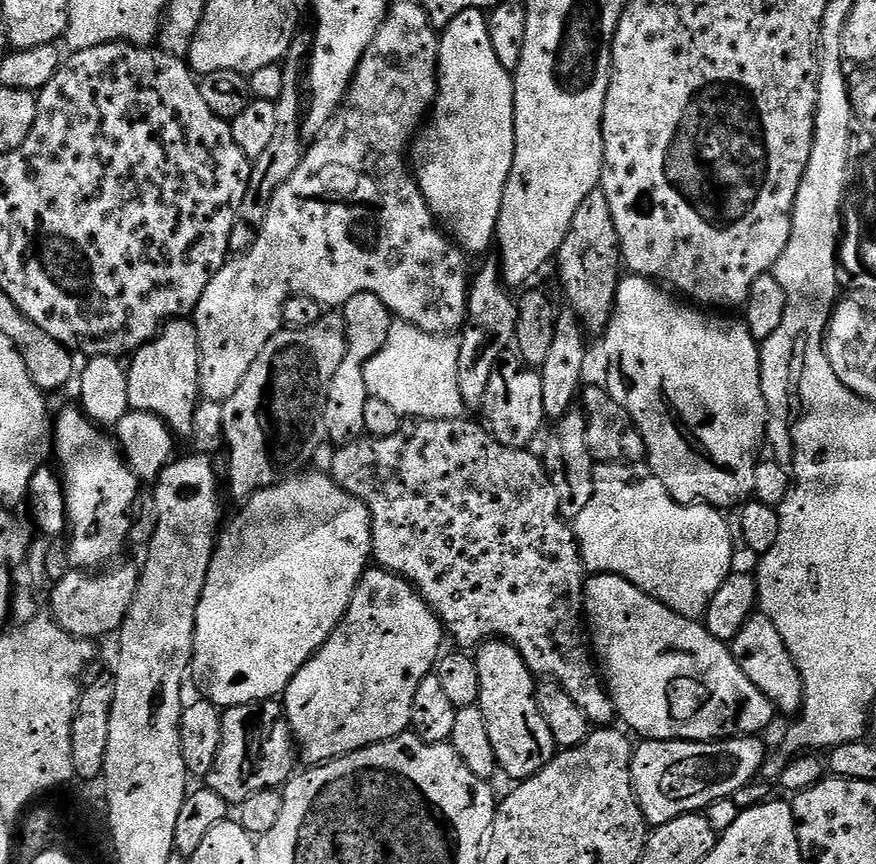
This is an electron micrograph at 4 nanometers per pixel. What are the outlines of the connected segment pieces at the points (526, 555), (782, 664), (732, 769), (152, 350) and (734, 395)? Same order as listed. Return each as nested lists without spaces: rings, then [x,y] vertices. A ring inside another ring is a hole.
[[[408,418],[403,421],[398,434],[390,434],[390,438],[374,438],[367,434],[349,444],[341,444],[336,448],[332,471],[330,473],[338,486],[342,486],[354,498],[358,498],[372,515],[372,560],[387,572],[402,576],[411,582],[412,587],[431,605],[433,612],[444,625],[449,637],[457,640],[459,647],[472,650],[486,640],[499,638],[520,649],[526,666],[540,678],[551,678],[560,684],[578,706],[582,706],[582,714],[586,714],[589,725],[608,726],[617,719],[616,707],[612,694],[602,679],[601,669],[594,659],[594,649],[590,643],[590,633],[586,627],[584,615],[584,581],[586,569],[584,558],[580,553],[580,541],[576,538],[573,525],[565,520],[558,506],[558,490],[554,490],[554,482],[544,468],[543,459],[536,456],[528,448],[511,448],[498,442],[495,436],[483,423],[475,424],[469,418]]]
[[[753,614],[751,618],[744,623],[742,630],[730,642],[732,657],[742,666],[746,678],[762,690],[770,698],[772,704],[775,704],[781,713],[784,712],[789,718],[795,717],[804,707],[804,683],[800,677],[798,666],[782,638],[778,634],[778,626],[770,622],[770,618],[763,614]]]
[[[734,736],[727,740],[650,740],[645,739],[644,744],[637,743],[632,754],[632,785],[636,791],[636,800],[640,804],[640,809],[644,815],[645,820],[649,825],[655,826],[657,824],[665,824],[674,818],[684,816],[687,812],[700,812],[704,810],[707,804],[712,804],[715,800],[724,800],[735,797],[738,790],[742,790],[746,785],[753,783],[760,775],[760,767],[764,764],[766,759],[766,752],[764,752],[764,744],[760,738],[756,736]]]
[[[191,319],[170,320],[149,344],[131,357],[128,369],[129,409],[153,412],[167,422],[177,437],[193,435],[194,410],[200,394],[200,347]],[[132,363],[132,364],[131,364]]]
[[[628,274],[623,277],[616,291],[616,309],[612,312],[612,321],[608,323],[608,331],[603,337],[604,348],[608,351],[608,393],[630,414],[630,418],[638,426],[644,439],[646,463],[652,473],[666,486],[666,490],[680,504],[711,504],[719,510],[732,510],[743,505],[754,493],[754,470],[761,459],[760,447],[765,447],[768,431],[768,407],[762,394],[762,378],[760,377],[761,345],[750,334],[743,319],[727,320],[724,314],[709,314],[675,295],[667,296],[663,287],[657,286],[647,276]]]

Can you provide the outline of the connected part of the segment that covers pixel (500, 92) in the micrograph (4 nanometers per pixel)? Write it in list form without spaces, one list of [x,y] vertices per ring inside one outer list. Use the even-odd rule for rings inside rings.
[[[479,8],[462,10],[447,28],[443,29],[440,36],[440,87],[436,94],[436,103],[430,113],[430,119],[421,127],[417,137],[410,145],[410,164],[414,169],[416,185],[422,190],[422,194],[428,203],[428,209],[436,217],[441,229],[451,239],[455,240],[465,252],[475,254],[484,252],[488,247],[493,247],[496,238],[496,227],[498,226],[498,214],[502,210],[502,194],[506,190],[506,182],[510,178],[510,170],[514,166],[514,76],[498,62],[494,55],[494,46],[490,46],[490,30],[488,29],[487,15]]]

